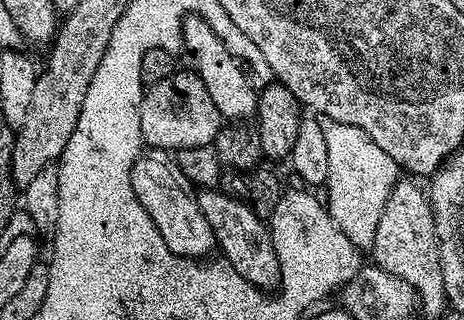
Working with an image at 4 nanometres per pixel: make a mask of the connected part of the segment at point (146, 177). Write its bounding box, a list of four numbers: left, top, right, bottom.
[131,149,216,260]

